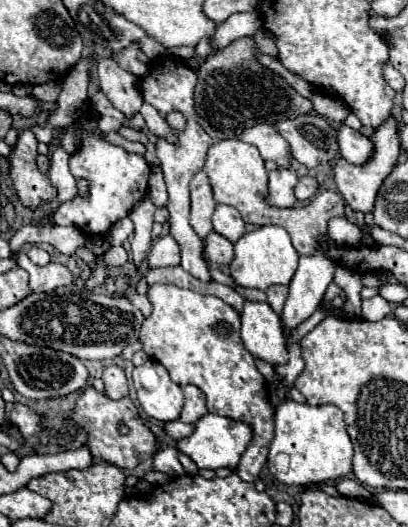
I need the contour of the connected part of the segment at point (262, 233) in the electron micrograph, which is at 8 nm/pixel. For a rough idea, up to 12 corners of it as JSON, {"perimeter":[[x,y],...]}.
{"perimeter":[[283,227],[235,241],[235,285],[289,285],[297,251]]}

